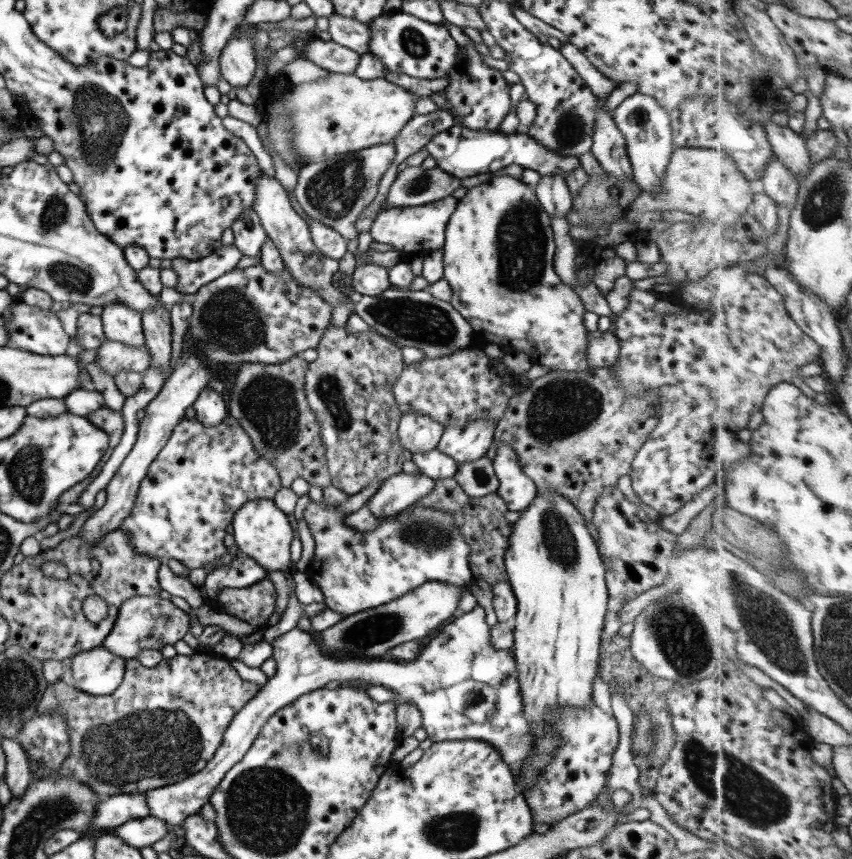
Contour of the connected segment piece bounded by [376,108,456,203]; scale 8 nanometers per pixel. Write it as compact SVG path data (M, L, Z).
M441 108L424 115L415 114L392 142L395 148L395 161L380 181L376 202L385 200L384 196L387 196L389 188L396 180L399 164L402 164L408 156L420 152L438 133L449 130L455 124L452 112Z

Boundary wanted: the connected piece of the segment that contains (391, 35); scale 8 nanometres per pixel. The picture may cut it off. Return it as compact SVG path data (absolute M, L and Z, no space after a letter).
M400 11L383 12L369 23L371 39L369 52L375 54L386 66L388 73L403 73L416 78L446 77L456 62L459 45L449 33L448 27L426 22L413 14Z

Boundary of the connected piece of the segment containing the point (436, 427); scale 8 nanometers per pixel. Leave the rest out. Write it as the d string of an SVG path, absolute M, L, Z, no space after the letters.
M410 411L402 414L397 428L399 445L414 452L430 452L437 448L445 429L428 415Z

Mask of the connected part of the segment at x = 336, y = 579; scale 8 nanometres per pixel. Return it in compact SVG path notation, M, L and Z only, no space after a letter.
M321 502L308 503L304 510L304 524L315 542L315 553L305 573L323 592L325 606L345 617L363 610L392 602L408 591L428 581L444 581L454 586L469 586L474 580L468 562L470 547L466 545L461 528L454 522L452 515L445 510L424 506L414 502L404 510L391 514L392 521L382 523L380 527L366 533L346 527L342 520L345 515L334 511L339 505L326 505Z

